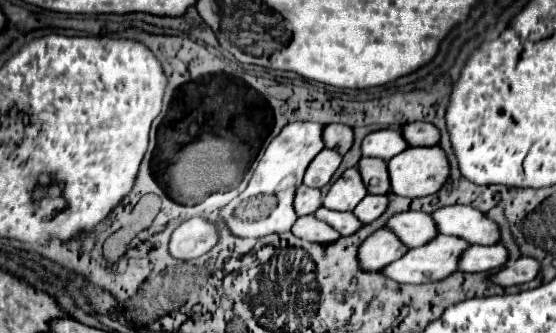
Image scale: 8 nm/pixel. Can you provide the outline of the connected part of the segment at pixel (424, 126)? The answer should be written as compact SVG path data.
M410 122L402 126L402 136L410 146L434 146L440 140L440 132L428 122Z

